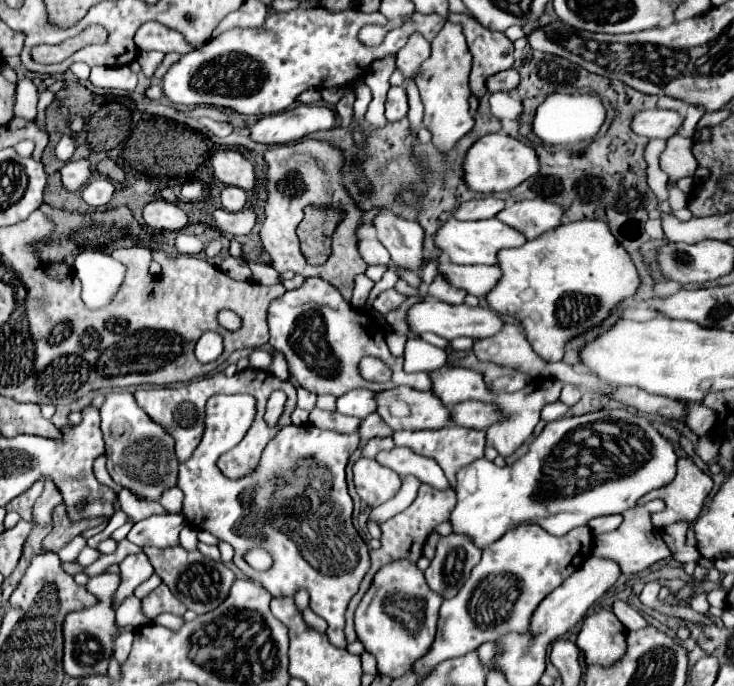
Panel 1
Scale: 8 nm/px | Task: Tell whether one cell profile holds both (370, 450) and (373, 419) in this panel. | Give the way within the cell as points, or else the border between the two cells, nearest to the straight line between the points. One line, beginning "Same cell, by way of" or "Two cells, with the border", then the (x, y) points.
Two cells, with the border (364, 444), (373, 438), (392, 437)

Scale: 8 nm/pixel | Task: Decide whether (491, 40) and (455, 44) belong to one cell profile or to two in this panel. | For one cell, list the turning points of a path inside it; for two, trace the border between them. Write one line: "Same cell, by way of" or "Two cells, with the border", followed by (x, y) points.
Two cells, with the border (448, 20), (460, 23), (462, 25), (463, 33), (465, 34), (469, 51), (473, 54), (472, 71), (469, 79), (472, 96)

